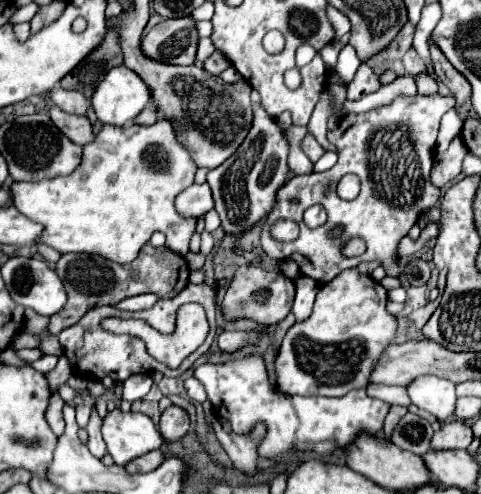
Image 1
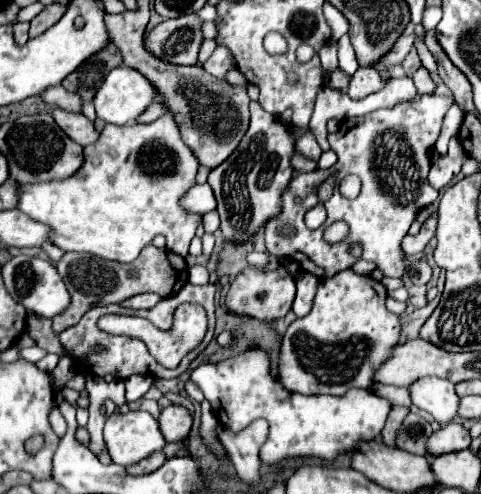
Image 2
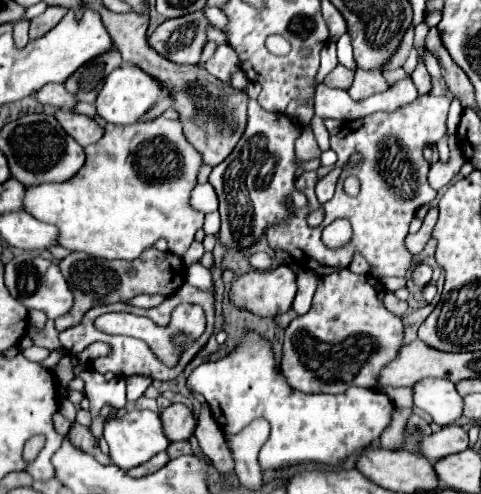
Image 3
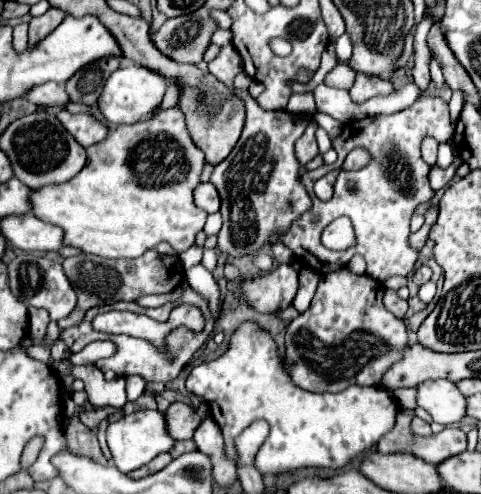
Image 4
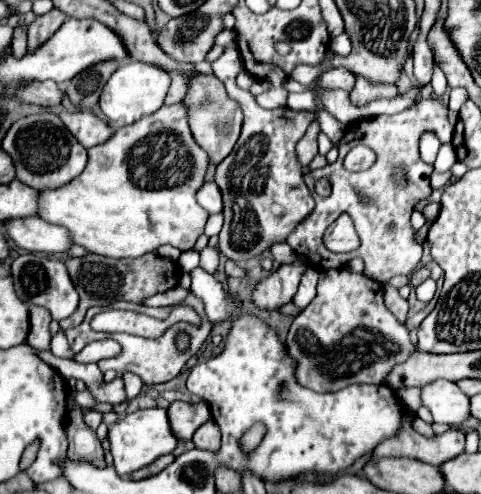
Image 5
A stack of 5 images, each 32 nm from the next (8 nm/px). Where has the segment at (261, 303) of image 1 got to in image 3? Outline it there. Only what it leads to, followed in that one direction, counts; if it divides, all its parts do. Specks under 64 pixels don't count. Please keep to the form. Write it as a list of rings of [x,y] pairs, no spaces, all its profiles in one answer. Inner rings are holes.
[[[278,266],[276,270],[248,270],[246,274],[242,276],[236,276],[232,280],[232,288],[230,288],[230,302],[236,306],[236,308],[244,308],[256,316],[270,316],[270,318],[276,318],[284,312],[290,310],[292,306],[292,300],[296,296],[296,274],[286,266]]]

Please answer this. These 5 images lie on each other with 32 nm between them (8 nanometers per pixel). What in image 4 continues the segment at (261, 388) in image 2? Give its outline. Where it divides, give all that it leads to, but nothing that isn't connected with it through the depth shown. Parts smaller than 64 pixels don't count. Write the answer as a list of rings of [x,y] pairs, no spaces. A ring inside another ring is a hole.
[[[244,322],[236,330],[236,334],[232,336],[230,348],[222,358],[192,368],[186,380],[186,388],[196,396],[202,396],[204,402],[208,404],[210,416],[218,422],[218,426],[224,432],[226,454],[234,462],[236,462],[234,438],[244,428],[248,428],[254,420],[262,418],[270,424],[270,436],[266,438],[266,442],[262,444],[256,456],[256,466],[262,474],[280,474],[280,472],[288,472],[304,466],[322,466],[322,468],[334,468],[334,470],[342,468],[354,456],[378,444],[380,436],[384,436],[394,426],[396,412],[398,412],[396,402],[382,386],[348,386],[344,392],[338,392],[338,394],[314,394],[294,386],[288,372],[284,370],[284,362],[278,358],[276,342],[268,332],[256,328],[254,322]]]

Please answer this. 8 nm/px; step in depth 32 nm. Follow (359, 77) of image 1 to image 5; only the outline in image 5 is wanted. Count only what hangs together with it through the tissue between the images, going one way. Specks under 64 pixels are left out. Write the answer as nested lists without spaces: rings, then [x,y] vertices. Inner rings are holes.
[[[356,78],[356,84],[350,92],[350,100],[356,106],[364,106],[370,100],[376,98],[394,98],[398,94],[398,88],[394,84],[372,84],[370,80]]]

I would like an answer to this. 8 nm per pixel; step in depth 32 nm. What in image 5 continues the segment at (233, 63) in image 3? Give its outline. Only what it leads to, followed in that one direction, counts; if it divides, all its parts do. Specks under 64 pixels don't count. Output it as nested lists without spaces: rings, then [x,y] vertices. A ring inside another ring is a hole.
[[[224,48],[222,56],[212,62],[214,76],[224,82],[228,94],[240,102],[244,112],[242,134],[228,158],[216,166],[214,174],[214,182],[220,186],[224,200],[224,226],[218,234],[218,250],[230,260],[254,258],[268,246],[284,242],[294,226],[314,210],[312,194],[302,180],[302,164],[296,160],[294,152],[296,142],[304,136],[314,114],[290,108],[260,108],[254,96],[240,90],[234,82],[234,76],[242,70],[244,64],[236,48]]]

